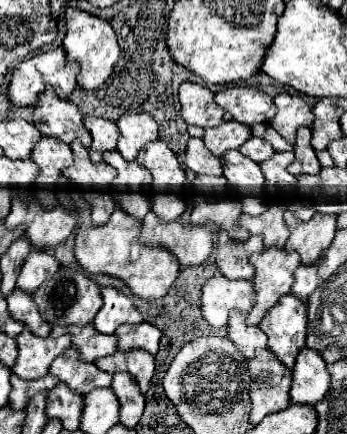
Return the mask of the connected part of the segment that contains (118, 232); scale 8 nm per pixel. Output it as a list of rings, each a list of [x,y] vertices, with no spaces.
[[[79,192],[75,194],[75,214],[79,224],[75,238],[75,258],[85,270],[123,278],[133,294],[141,296],[143,300],[159,300],[169,292],[179,276],[179,264],[173,260],[173,254],[167,248],[149,248],[147,244],[141,244],[141,220],[129,216],[121,210],[121,206],[117,206],[107,224],[93,226],[89,204]]]

